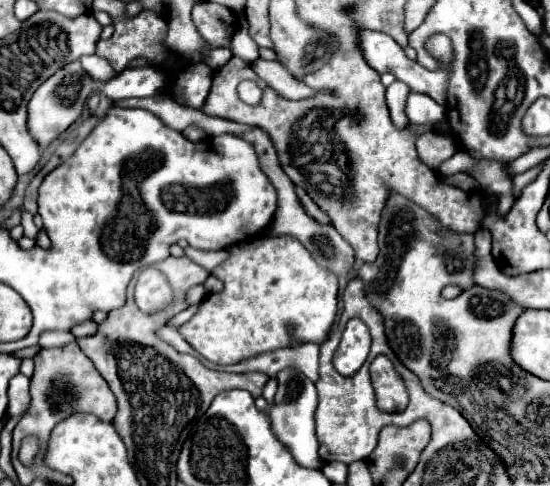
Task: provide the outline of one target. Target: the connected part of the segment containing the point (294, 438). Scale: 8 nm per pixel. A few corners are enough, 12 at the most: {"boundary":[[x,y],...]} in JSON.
{"boundary":[[277,374],[273,432],[301,466],[321,468],[315,384]]}

